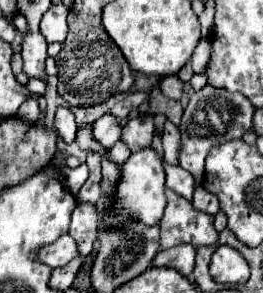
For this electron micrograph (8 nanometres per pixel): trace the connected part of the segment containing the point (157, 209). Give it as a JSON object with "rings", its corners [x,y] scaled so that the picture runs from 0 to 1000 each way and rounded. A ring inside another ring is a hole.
{"rings":[[[540,505],[525,519],[510,519],[464,567],[464,608],[449,621],[449,648],[441,648],[441,696],[426,717],[426,744],[403,744],[395,765],[426,765],[449,771],[494,744],[555,758],[570,771],[601,765],[601,744],[616,744],[616,717],[631,696],[624,676],[624,539],[578,505]]]}

